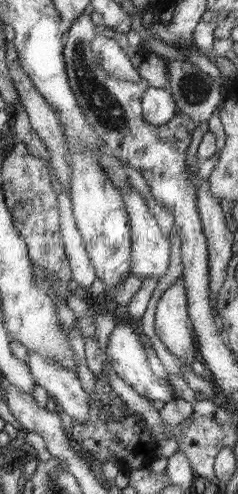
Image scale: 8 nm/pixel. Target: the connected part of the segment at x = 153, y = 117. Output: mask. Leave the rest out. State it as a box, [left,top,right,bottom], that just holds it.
[142,87,178,125]

